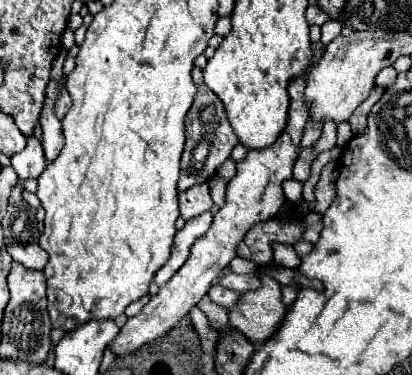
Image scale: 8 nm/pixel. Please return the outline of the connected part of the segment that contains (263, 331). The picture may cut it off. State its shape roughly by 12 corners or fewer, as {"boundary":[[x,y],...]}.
{"boundary":[[275,277],[229,307],[229,323],[265,343],[287,307]]}

